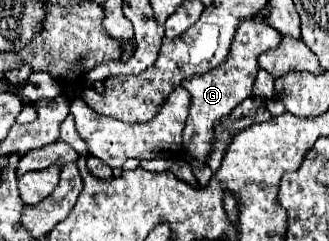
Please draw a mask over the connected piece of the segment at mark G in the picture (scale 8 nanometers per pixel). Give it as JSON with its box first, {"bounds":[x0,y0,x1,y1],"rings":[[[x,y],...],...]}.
{"bounds":[182,17,282,163],"rings":[[[250,17],[240,23],[236,37],[232,41],[228,59],[218,69],[212,69],[206,75],[190,77],[190,79],[182,81],[182,87],[188,89],[188,93],[192,93],[190,115],[188,115],[186,129],[184,129],[184,151],[188,153],[186,155],[188,159],[198,159],[198,161],[206,163],[206,157],[210,157],[210,151],[214,145],[216,123],[222,117],[230,115],[238,103],[242,103],[246,97],[252,95],[252,85],[254,85],[256,73],[258,73],[258,55],[276,47],[280,43],[280,39],[282,39],[282,35],[276,29],[268,27],[264,21],[258,21],[256,17]]]}

